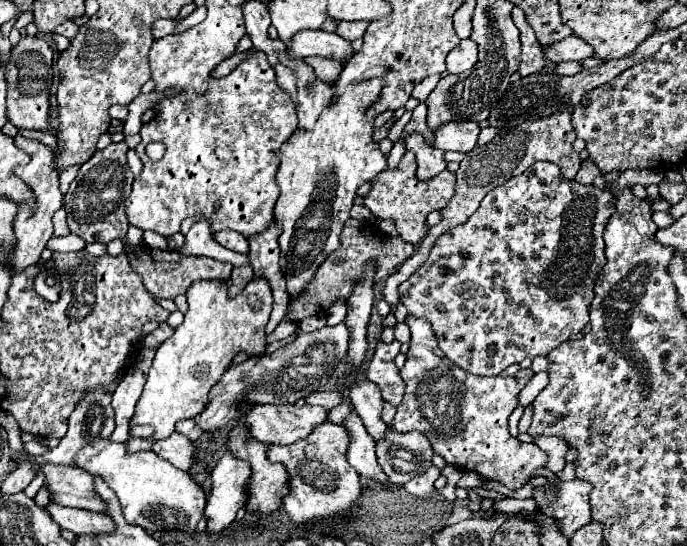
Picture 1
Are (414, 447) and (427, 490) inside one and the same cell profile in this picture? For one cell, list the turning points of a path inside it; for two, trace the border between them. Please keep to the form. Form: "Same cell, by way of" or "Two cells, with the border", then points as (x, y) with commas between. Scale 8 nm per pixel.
Two cells, with the border (403, 486), (407, 481), (417, 478), (420, 474), (425, 473), (429, 467), (433, 466)

